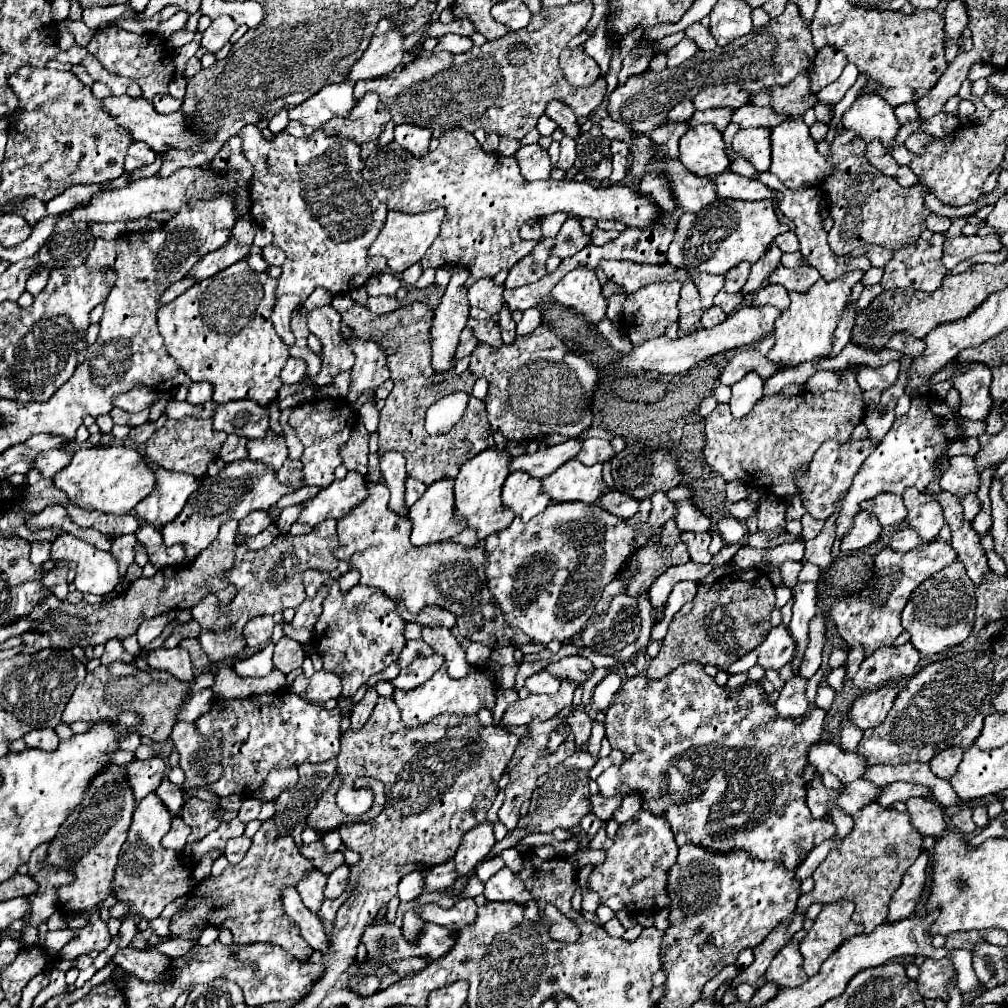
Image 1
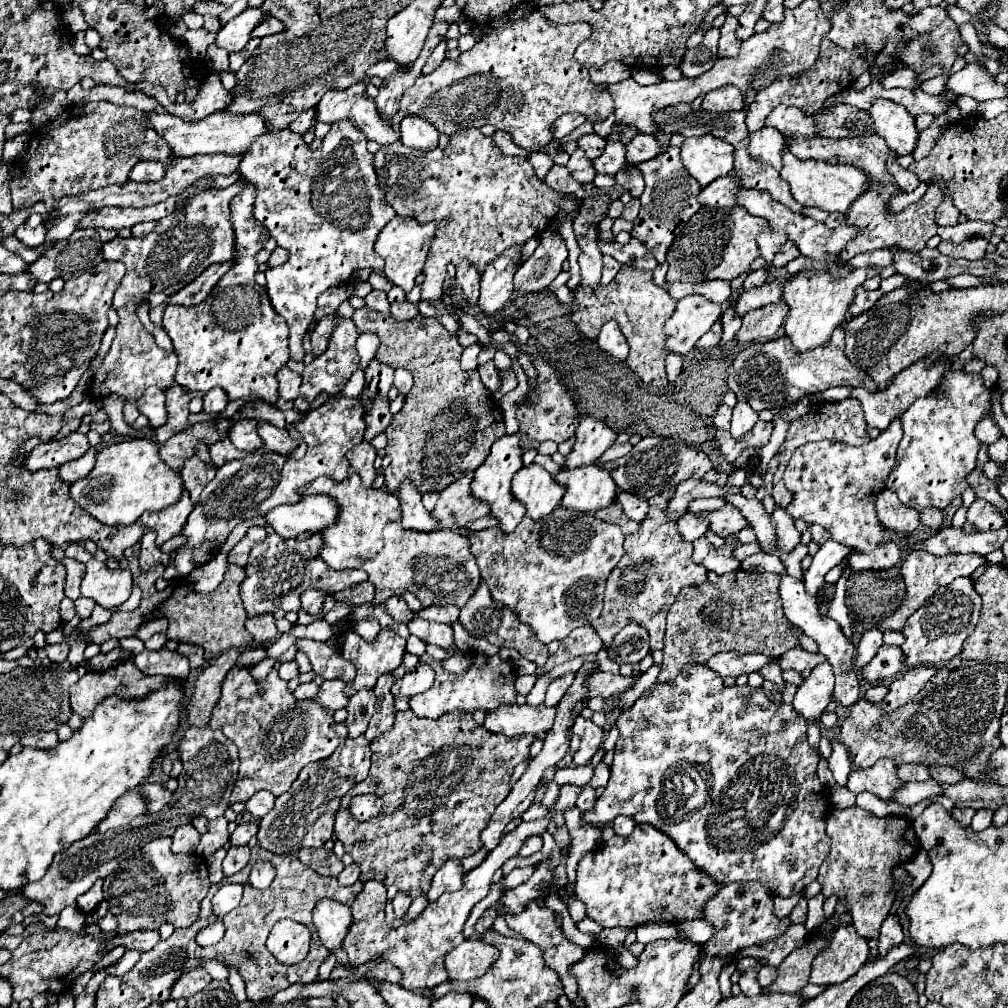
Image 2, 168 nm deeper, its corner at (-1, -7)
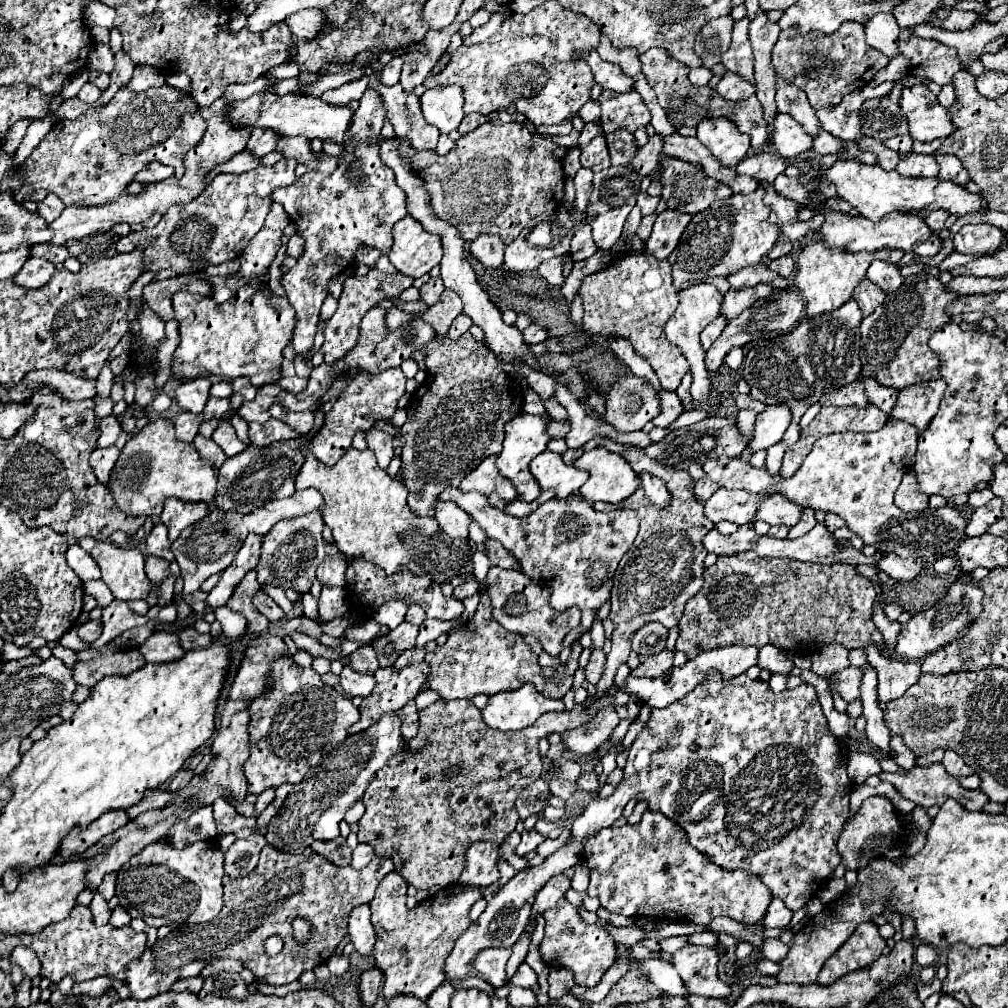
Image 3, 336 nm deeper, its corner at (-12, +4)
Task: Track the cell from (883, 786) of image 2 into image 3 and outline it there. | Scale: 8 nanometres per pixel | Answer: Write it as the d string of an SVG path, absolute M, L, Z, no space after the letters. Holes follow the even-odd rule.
M935 763L931 767L915 767L913 771L905 771L905 773L881 773L879 775L881 781L889 781L899 793L901 797L913 801L915 805L921 805L921 807L931 807L931 805L943 805L947 799L955 799L957 803L961 803L967 811L981 811L983 805L989 801L989 797L981 791L981 789L975 789L975 791L967 791L959 785L959 781L955 777L951 777L945 767L941 767L941 763Z

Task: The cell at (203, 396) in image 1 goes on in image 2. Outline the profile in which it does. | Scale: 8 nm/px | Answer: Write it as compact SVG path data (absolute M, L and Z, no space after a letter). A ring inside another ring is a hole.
M214 388L204 394L204 412L208 412L208 414L222 412L226 408L226 404L228 404L228 396L222 388Z

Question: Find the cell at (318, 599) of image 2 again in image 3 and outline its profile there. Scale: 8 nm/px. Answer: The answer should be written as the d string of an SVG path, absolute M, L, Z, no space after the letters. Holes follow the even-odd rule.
M335 555L325 559L319 569L317 569L317 579L321 581L321 585L327 587L337 587L345 583L345 569L347 569L347 557L345 555Z

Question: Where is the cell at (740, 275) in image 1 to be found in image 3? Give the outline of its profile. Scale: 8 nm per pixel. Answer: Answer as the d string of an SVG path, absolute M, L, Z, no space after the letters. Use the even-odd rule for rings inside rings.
M785 255L785 257L781 257L781 259L769 261L769 267L771 267L773 271L777 271L779 275L783 275L783 277L791 277L791 275L793 275L793 269L795 269L795 261L793 261L791 255Z

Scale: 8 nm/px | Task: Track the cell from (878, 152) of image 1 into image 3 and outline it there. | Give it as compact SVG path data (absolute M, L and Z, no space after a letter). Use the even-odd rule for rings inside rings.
M911 155L907 159L901 159L897 165L897 173L905 177L937 177L937 163L933 155Z

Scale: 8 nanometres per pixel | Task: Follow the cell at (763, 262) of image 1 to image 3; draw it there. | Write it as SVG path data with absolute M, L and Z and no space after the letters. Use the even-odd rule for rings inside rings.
M765 183L761 187L765 189L765 203L771 207L771 217L769 217L771 223L781 227L785 223L797 221L797 203L785 199L785 195L777 195L773 191L773 183Z

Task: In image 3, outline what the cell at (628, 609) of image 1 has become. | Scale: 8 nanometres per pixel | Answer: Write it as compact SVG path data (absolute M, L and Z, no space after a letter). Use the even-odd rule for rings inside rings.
M647 623L643 625L633 637L633 651L641 657L657 655L665 649L669 631L661 623Z

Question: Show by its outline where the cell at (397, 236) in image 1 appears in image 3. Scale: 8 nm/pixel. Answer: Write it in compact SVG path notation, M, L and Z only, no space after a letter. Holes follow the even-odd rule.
M411 215L395 223L393 239L395 243L389 251L389 261L399 273L413 279L429 273L443 257L441 239L427 233Z

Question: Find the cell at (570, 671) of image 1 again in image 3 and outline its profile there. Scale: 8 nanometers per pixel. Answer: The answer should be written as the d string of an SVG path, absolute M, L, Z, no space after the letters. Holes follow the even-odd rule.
M661 651L659 655L653 655L653 657L645 659L633 671L633 675L637 675L637 677L659 677L673 667L673 657L675 657L675 651Z

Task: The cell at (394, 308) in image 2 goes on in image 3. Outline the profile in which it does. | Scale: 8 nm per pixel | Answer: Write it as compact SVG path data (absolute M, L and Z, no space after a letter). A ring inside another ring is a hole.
M437 277L437 281L435 279L429 279L423 287L421 287L421 301L425 301L427 305L435 305L437 303L437 299L441 297L441 293L443 293L443 279L441 277Z

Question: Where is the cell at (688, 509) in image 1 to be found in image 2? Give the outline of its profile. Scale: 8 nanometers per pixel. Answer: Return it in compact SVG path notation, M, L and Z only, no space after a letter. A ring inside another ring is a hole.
M726 504L722 510L698 512L698 514L706 518L710 522L710 530L722 538L728 538L730 534L738 534L738 530L742 530L748 524L746 518L740 514L740 510L730 504Z

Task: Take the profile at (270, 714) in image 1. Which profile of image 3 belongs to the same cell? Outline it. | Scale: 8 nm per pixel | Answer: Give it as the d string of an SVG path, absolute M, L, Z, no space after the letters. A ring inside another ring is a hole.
M293 659L273 661L273 689L251 701L249 713L249 759L245 777L249 793L263 793L283 783L301 783L309 767L317 765L335 745L347 737L347 729L359 721L351 699L325 685L311 667L299 667Z

